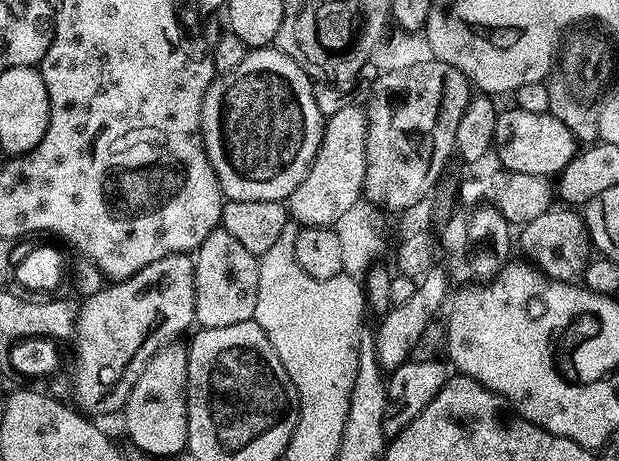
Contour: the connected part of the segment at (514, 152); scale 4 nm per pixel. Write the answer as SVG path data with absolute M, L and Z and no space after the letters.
M511 106L508 112L500 111L495 118L495 143L493 145L494 155L499 155L499 160L507 172L517 174L533 174L534 176L554 177L563 171L563 167L574 158L577 151L577 141L569 134L564 124L557 122L557 118L550 112L545 114L529 114L525 110Z

